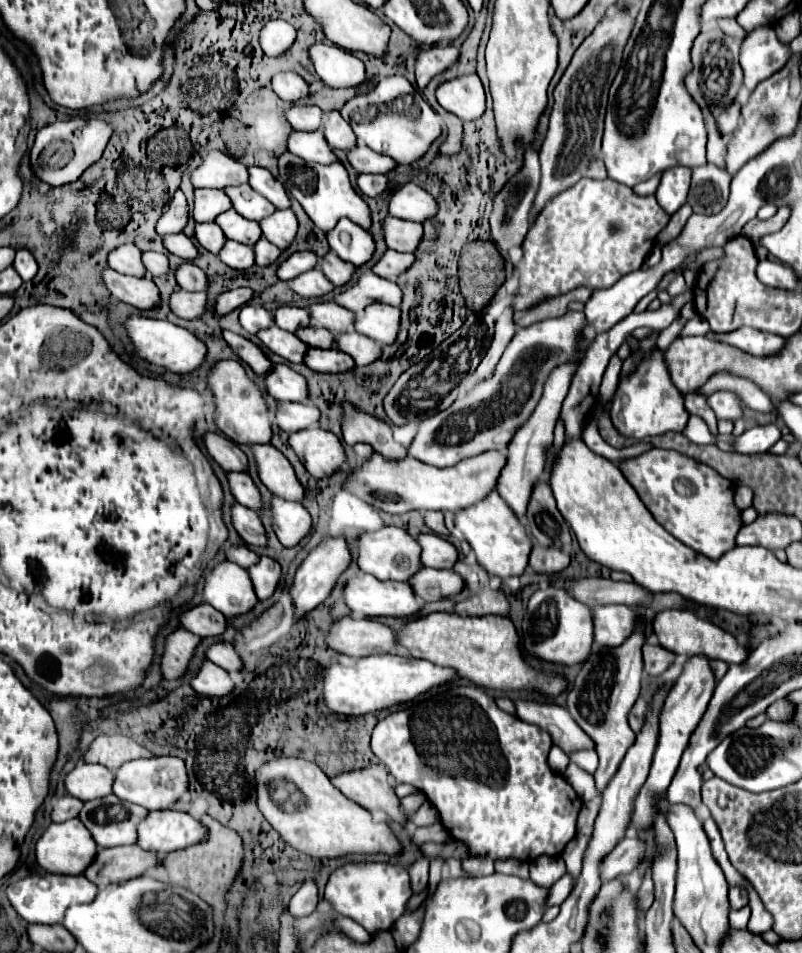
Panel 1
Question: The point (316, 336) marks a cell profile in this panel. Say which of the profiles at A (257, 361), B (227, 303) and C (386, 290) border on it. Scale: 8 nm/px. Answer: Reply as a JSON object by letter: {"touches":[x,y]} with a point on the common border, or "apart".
{"A":"apart","B":"apart","C":"apart"}

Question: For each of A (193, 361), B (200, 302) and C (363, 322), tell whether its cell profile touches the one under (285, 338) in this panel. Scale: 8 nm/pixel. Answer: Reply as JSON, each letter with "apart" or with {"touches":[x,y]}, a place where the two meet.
{"A":"apart","B":"apart","C":"apart"}

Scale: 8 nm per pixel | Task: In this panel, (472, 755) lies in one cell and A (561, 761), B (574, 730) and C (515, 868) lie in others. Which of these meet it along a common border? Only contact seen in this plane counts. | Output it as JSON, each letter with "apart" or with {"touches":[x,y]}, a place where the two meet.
{"A":{"touches":[549,765]},"B":{"touches":[537,726]},"C":{"touches":[508,858]}}

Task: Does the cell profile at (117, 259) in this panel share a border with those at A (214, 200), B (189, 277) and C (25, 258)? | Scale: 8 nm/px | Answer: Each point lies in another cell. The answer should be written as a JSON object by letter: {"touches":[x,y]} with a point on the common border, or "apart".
{"A":"apart","B":"apart","C":"apart"}

